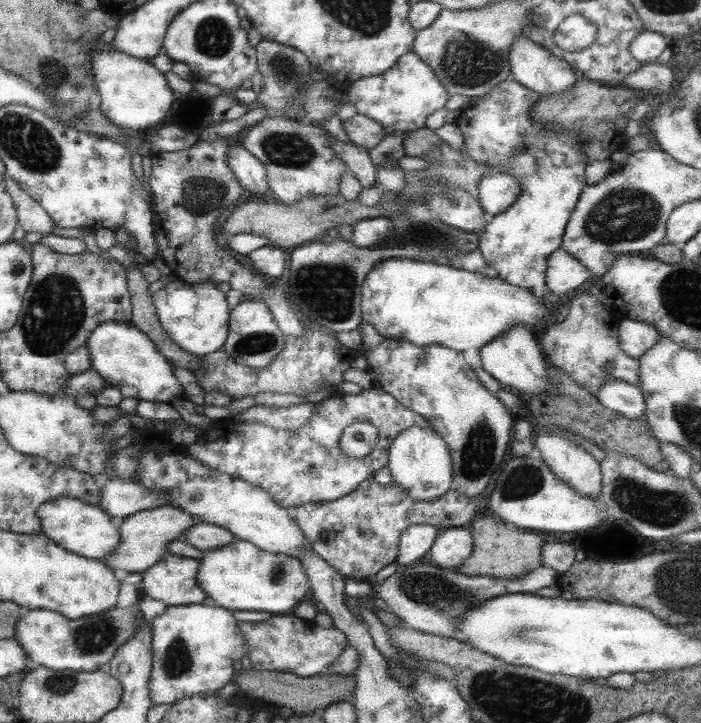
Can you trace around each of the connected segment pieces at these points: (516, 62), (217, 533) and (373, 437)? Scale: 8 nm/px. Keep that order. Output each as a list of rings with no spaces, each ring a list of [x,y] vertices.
[[[525,30],[521,32],[519,38],[515,38],[515,42],[511,44],[509,48],[509,70],[511,70],[511,76],[515,82],[519,82],[521,86],[541,94],[541,96],[557,96],[557,94],[563,94],[563,92],[569,92],[579,76],[575,74],[575,70],[561,58],[553,56],[545,46],[539,46],[539,44],[533,44],[527,36],[525,36]]]
[[[201,522],[187,528],[183,532],[183,538],[191,546],[195,546],[201,554],[207,554],[211,550],[221,550],[223,546],[229,546],[235,540],[235,536],[229,530],[213,524],[201,524]]]
[[[353,422],[343,428],[339,438],[339,454],[347,458],[365,458],[379,442],[379,430],[367,422]]]

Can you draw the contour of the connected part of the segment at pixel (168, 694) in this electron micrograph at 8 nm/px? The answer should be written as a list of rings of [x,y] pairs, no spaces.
[[[167,606],[151,620],[153,664],[149,674],[151,704],[175,704],[193,694],[221,690],[233,680],[235,666],[247,656],[247,642],[239,632],[231,610],[219,606]]]

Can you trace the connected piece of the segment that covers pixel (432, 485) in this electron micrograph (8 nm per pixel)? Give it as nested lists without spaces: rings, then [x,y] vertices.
[[[409,426],[401,430],[387,450],[387,468],[395,486],[399,486],[407,498],[415,502],[431,502],[449,492],[453,482],[451,454],[443,438],[433,428]]]

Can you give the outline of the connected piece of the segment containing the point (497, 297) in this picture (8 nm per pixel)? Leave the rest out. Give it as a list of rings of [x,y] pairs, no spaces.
[[[383,260],[379,262],[361,284],[361,312],[363,324],[373,326],[381,336],[393,340],[405,340],[415,346],[445,346],[459,354],[471,348],[485,346],[499,334],[505,334],[513,326],[529,326],[545,320],[551,308],[551,298],[537,300],[525,288],[509,286],[499,276],[487,278],[453,266],[437,266],[413,260]]]

